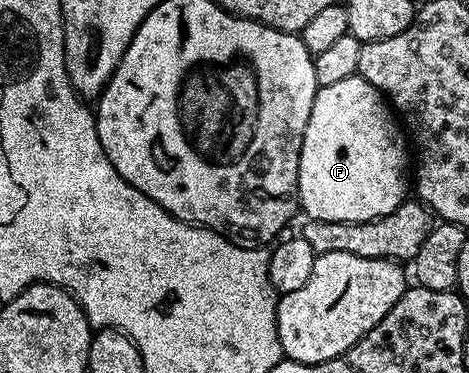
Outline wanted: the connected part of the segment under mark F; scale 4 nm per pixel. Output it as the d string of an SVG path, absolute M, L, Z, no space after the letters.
M359 74L345 77L345 81L336 81L334 85L325 85L315 92L313 109L309 113L309 125L305 125L305 137L299 154L299 206L307 219L317 221L373 221L382 215L393 213L397 205L401 205L409 195L409 139L397 118L396 112L389 106L382 91L379 91L369 81L365 81Z

